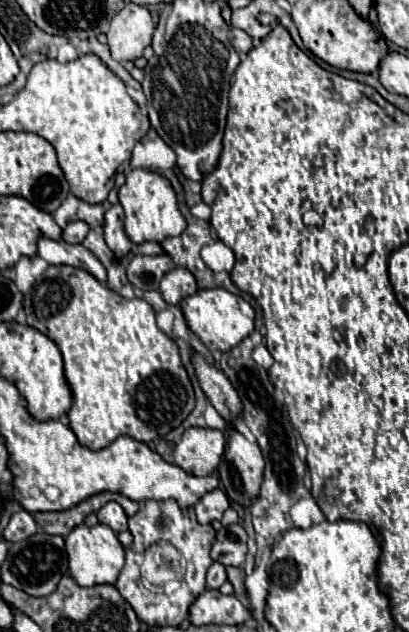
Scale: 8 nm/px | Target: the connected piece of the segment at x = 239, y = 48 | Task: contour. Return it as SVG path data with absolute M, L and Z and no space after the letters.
M231 29L229 31L229 41L231 41L231 45L235 47L237 53L247 53L253 47L251 45L251 37L241 29Z

